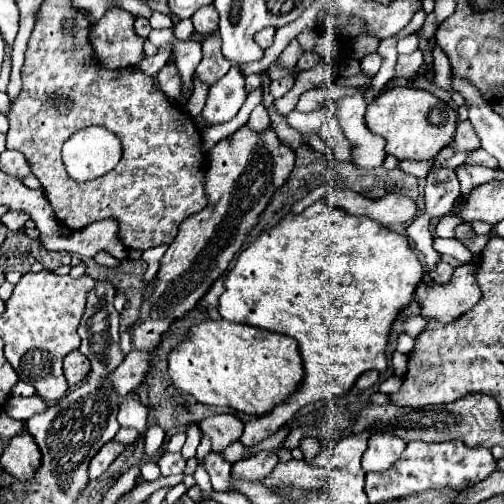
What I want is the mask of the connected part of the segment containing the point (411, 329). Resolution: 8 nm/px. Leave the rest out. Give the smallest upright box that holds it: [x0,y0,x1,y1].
[403,315,427,337]

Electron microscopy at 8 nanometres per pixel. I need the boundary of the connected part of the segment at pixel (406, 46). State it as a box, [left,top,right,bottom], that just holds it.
[397,33,419,53]

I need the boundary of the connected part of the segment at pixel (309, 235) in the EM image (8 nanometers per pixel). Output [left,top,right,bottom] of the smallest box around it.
[219,201,423,445]

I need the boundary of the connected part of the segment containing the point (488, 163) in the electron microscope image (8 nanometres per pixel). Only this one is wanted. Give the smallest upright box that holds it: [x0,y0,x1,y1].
[465,149,497,169]

